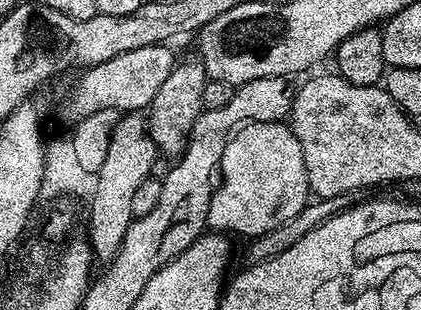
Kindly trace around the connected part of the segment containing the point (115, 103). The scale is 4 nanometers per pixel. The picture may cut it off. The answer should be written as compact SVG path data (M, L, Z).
M168 44L139 47L136 51L123 51L123 55L115 55L115 59L107 59L107 63L84 70L61 105L62 119L69 127L75 127L87 119L87 115L95 115L95 111L116 109L118 114L124 115L148 110L159 87L174 69L175 58L169 49L172 48Z

